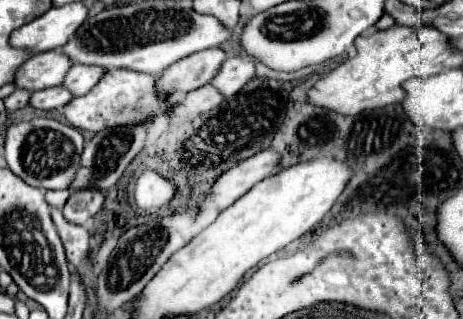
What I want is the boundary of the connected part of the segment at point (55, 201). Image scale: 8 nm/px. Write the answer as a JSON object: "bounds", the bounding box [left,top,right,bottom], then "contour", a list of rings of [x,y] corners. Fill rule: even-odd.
{"bounds":[46,191,70,209],"contour":[[[46,191],[46,201],[50,205],[56,205],[56,207],[62,209],[66,199],[68,199],[68,195],[70,195],[70,191]]]}

